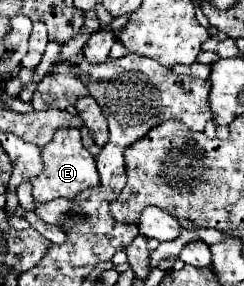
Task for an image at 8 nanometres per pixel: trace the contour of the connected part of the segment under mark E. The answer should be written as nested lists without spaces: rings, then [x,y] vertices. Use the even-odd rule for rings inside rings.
[[[62,128],[54,134],[50,144],[42,148],[42,160],[44,160],[44,172],[30,180],[32,184],[32,196],[38,204],[46,204],[54,198],[72,198],[80,194],[82,190],[94,188],[100,184],[100,176],[96,170],[94,156],[84,148],[80,140],[78,128]]]

